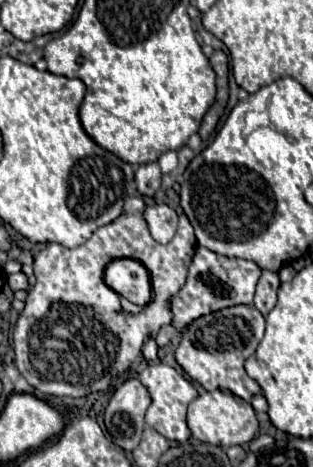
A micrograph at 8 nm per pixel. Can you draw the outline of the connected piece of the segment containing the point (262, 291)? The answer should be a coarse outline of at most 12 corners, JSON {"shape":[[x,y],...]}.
{"shape":[[264,271],[254,307],[266,317],[276,305],[280,279]]}

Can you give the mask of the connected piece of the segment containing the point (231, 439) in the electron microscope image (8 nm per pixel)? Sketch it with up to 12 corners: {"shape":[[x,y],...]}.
{"shape":[[204,391],[188,405],[198,441],[250,443],[258,419],[230,391]]}

